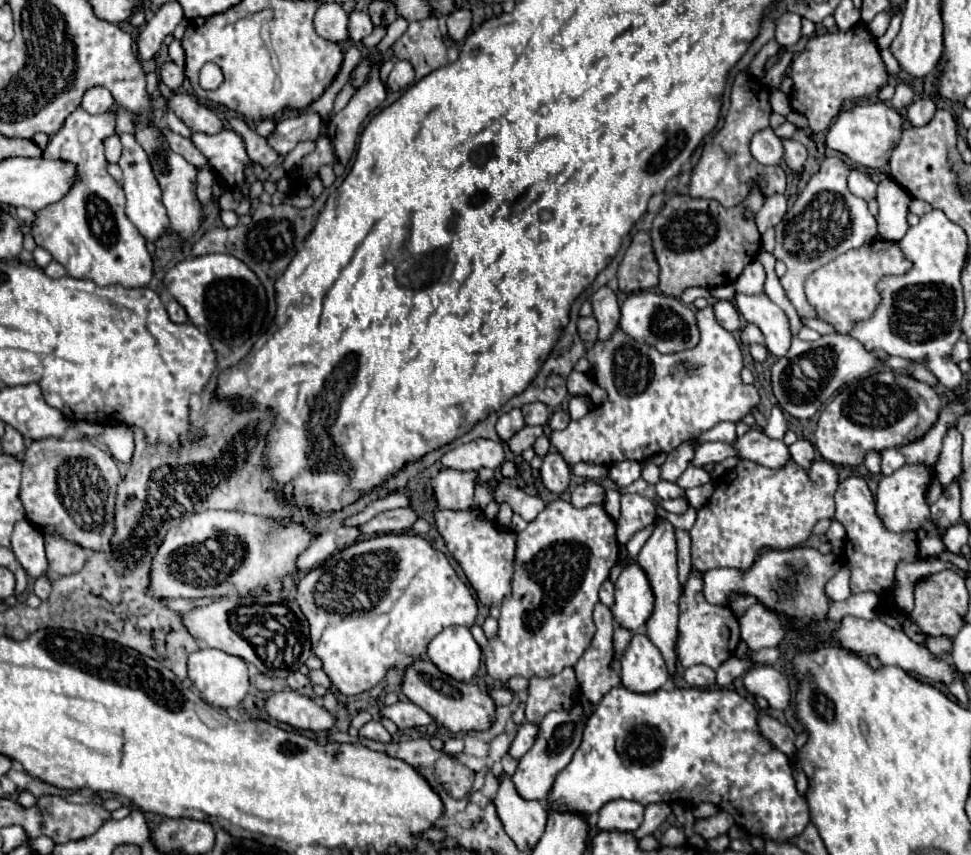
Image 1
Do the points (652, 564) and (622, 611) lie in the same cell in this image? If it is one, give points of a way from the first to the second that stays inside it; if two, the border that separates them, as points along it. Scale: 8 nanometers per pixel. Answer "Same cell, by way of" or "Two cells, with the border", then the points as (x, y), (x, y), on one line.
Two cells, with the border (637, 563), (647, 574), (653, 594), (655, 595), (653, 614), (647, 620), (644, 628)

